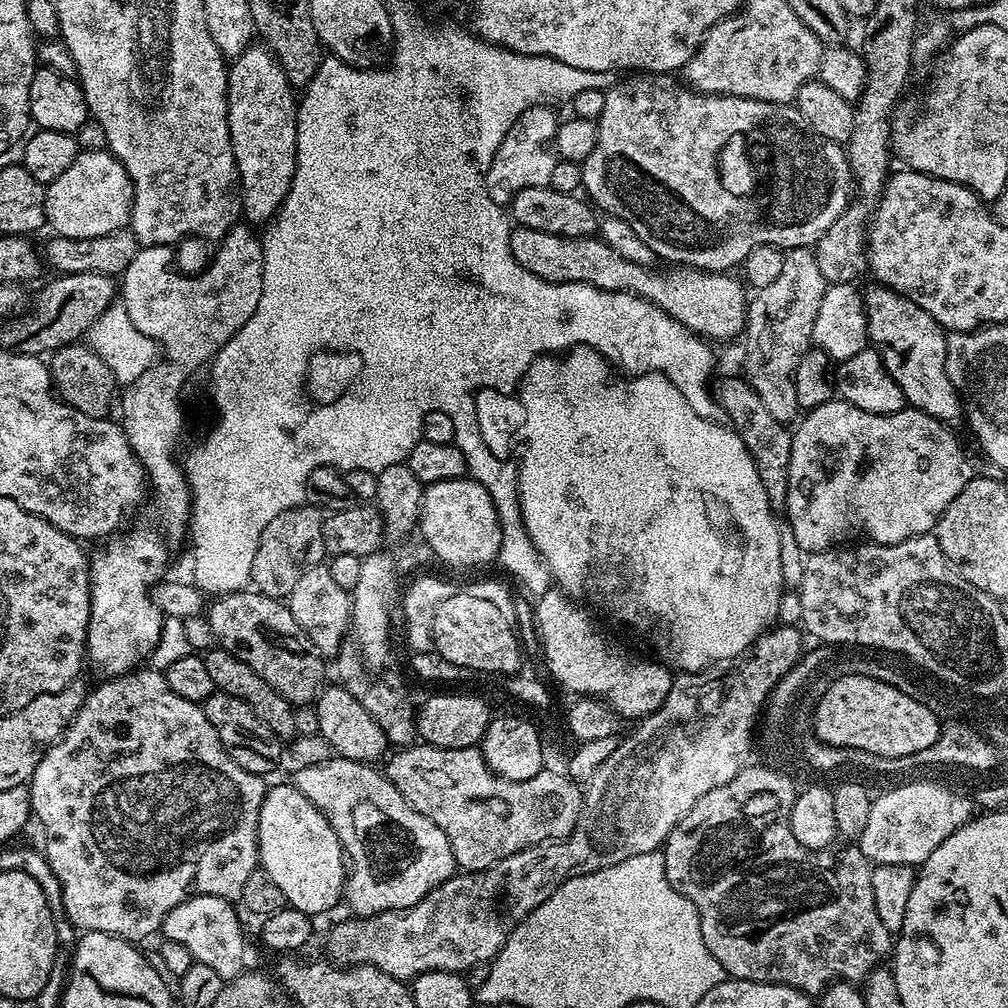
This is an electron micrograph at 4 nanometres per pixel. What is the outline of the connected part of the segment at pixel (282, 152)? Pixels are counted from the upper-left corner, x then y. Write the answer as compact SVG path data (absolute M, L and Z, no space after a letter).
M249 46L228 68L228 125L236 159L236 179L240 185L242 216L249 225L267 225L282 206L296 169L297 97L279 62L263 46Z

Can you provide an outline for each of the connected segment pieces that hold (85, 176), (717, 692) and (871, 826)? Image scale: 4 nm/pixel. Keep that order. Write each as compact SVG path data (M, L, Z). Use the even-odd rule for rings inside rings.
M105 150L100 152L77 151L74 162L44 194L46 220L52 232L66 238L98 238L119 228L128 228L132 219L134 190L130 174L118 158Z
M769 627L753 642L751 648L740 655L719 660L717 664L701 668L699 672L680 672L673 679L670 694L666 694L660 709L643 717L637 723L640 725L619 741L617 749L597 769L592 770L592 775L582 788L580 817L569 836L523 848L495 870L454 875L445 884L426 894L426 898L419 900L416 907L383 913L384 924L377 928L372 925L375 923L360 918L334 925L328 932L327 955L331 963L341 966L369 964L405 982L415 980L424 972L463 974L475 963L495 960L512 929L521 924L550 894L554 894L564 880L626 862L626 858L634 858L638 854L657 851L668 839L670 830L674 830L676 823L691 810L698 798L730 782L730 778L737 776L741 768L749 763L752 732L761 719L765 705L769 703L769 696L780 680L799 663L806 648L805 637L799 627L776 627ZM496 884L500 884L500 893L496 896L495 908L491 900Z
M918 780L913 785L888 792L875 800L856 844L875 865L919 866L956 829L973 819L976 807L968 795L950 792L932 782Z

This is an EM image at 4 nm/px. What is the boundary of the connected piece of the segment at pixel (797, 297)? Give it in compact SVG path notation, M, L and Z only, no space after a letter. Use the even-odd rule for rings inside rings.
M811 247L789 248L784 254L782 274L778 274L778 279L770 282L770 286L759 289L753 295L756 297L748 300L748 341L744 344L742 375L754 394L762 398L762 406L766 406L779 424L785 426L791 425L797 419L796 412L801 411L794 394L792 376L812 344L814 318L818 318L818 306L822 306L825 287L826 281L818 270L815 251Z

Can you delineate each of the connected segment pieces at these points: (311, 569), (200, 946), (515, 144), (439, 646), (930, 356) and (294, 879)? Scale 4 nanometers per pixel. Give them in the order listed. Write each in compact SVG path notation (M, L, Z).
M327 563L315 564L304 569L302 578L298 578L294 590L286 597L286 603L295 621L305 632L308 642L313 644L320 656L332 658L344 647L349 635L352 602L350 593L334 583Z
M191 896L164 916L163 939L186 946L195 963L210 966L210 970L218 970L225 982L233 980L246 968L244 928L240 925L240 916L235 907L237 905L233 901L220 896Z
M548 106L527 108L516 119L514 126L510 126L506 138L502 138L488 167L488 173L484 176L484 184L494 203L508 206L522 190L548 187L550 173L554 171L557 162L552 147L556 139L558 116L552 111Z
M476 593L441 602L434 614L432 636L438 655L462 670L511 674L520 668L520 640L512 640L508 616L491 597Z
M875 286L863 293L864 313L868 319L868 339L871 347L882 358L886 370L898 382L905 401L911 407L933 416L935 420L960 420L960 399L946 374L946 342L948 336L940 324L930 318L910 298L898 294L893 288Z
M295 783L276 784L267 789L262 802L262 810L258 814L258 857L259 867L270 878L274 878L278 890L282 890L285 901L291 907L302 910L307 916L319 917L319 912L328 912L336 903L341 903L346 879L346 857L344 848L338 842L338 834L330 826L330 822L319 812L295 786Z

